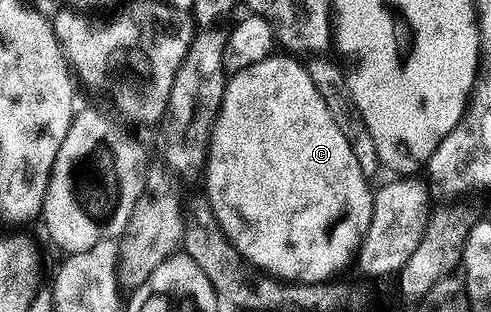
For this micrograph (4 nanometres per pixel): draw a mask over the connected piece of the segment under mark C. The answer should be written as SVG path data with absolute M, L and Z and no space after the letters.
M272 55L261 59L261 63L253 63L253 67L245 67L245 71L230 74L228 83L223 89L223 98L215 126L211 132L211 142L207 145L207 163L203 180L207 183L207 201L211 204L211 213L215 216L218 232L223 233L237 247L237 251L248 266L260 269L260 274L268 278L276 278L283 283L321 284L338 278L338 273L352 264L359 250L360 241L366 235L371 221L373 185L363 174L357 158L353 156L345 135L333 123L333 115L329 115L329 107L325 107L325 99L313 87L313 79L309 79L306 64L301 60L294 61L294 56Z

